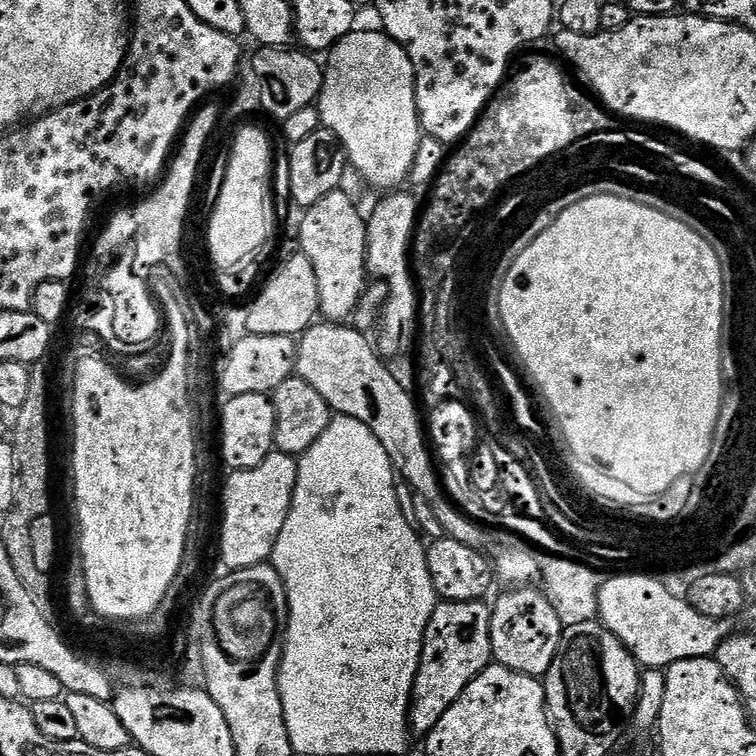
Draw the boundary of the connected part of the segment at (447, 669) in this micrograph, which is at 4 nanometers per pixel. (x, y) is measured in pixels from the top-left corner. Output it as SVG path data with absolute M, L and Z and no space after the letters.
M484 600L474 602L437 603L434 614L426 626L424 649L418 666L416 681L412 687L412 703L408 709L408 722L413 733L427 737L438 718L454 706L454 702L470 686L479 672L493 663L490 642L491 607Z

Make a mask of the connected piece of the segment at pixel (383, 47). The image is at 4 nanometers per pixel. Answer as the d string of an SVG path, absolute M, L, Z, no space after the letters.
M354 30L346 38L342 38L336 43L336 47L331 49L330 55L326 60L324 68L324 87L320 90L320 99L318 107L320 109L320 119L323 127L329 128L336 139L340 141L340 147L344 149L344 155L347 163L356 167L356 172L368 184L373 184L376 188L388 188L384 190L396 190L401 187L400 184L408 176L408 171L412 168L412 163L416 160L416 151L420 148L420 140L422 141L422 129L420 127L420 115L418 114L418 106L416 105L416 75L414 68L410 62L406 50L396 40L388 39L383 31L377 32L360 32Z

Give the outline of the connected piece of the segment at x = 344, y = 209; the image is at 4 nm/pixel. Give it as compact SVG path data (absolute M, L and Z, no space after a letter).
M337 190L326 194L303 213L300 220L299 251L310 262L316 279L318 312L325 321L344 322L360 307L365 295L364 280L368 276L368 226L360 217L356 204Z

